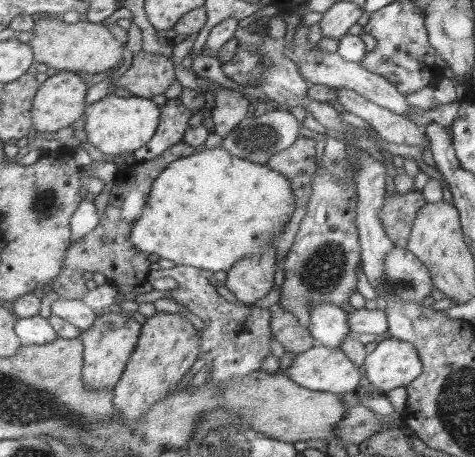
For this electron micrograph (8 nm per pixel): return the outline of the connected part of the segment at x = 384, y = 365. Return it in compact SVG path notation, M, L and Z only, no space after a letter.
M385 338L367 354L365 367L367 381L377 391L385 393L417 379L422 362L410 342Z

